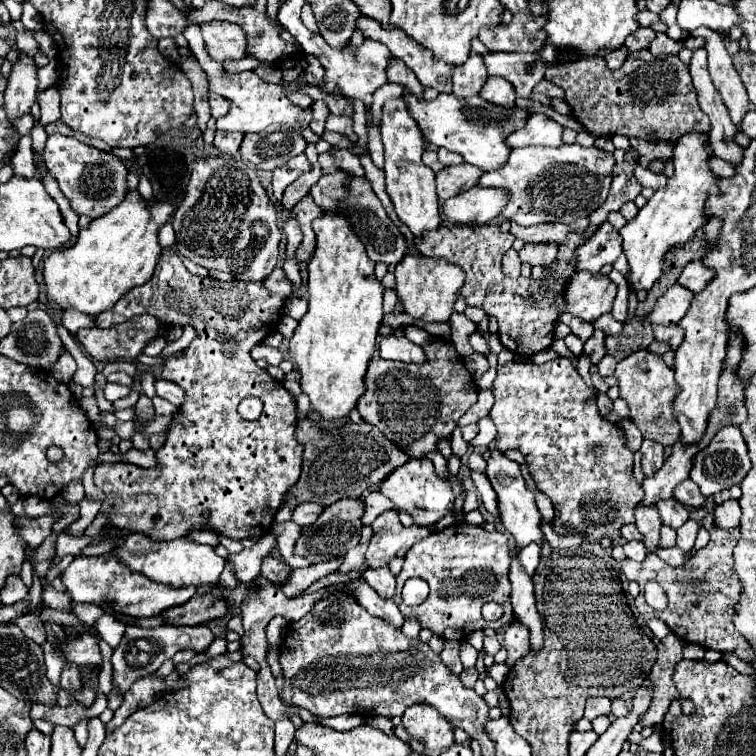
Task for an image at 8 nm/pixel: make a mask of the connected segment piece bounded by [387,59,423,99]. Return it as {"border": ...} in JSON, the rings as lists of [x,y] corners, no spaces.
{"border":[[[391,59],[389,67],[387,67],[387,77],[391,83],[399,83],[403,85],[409,93],[413,93],[417,99],[423,99],[423,87],[417,81],[417,77],[413,75],[413,71],[409,71],[409,67],[401,61],[401,59]]]}

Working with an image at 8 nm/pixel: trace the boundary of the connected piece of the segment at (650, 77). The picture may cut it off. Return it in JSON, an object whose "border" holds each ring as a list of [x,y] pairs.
{"border":[[[647,49],[629,53],[619,71],[609,71],[603,57],[589,57],[571,65],[551,67],[545,79],[565,91],[573,117],[595,137],[637,135],[647,139],[649,131],[655,131],[661,141],[675,147],[675,141],[689,131],[709,133],[709,117],[697,105],[689,67],[677,55],[653,57]]]}

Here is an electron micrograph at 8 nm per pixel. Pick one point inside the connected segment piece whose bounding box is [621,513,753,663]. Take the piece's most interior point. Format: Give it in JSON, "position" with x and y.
{"position":[699,592]}

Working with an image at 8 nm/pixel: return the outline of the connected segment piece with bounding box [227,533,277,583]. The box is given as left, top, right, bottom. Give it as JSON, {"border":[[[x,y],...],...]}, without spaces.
{"border":[[[273,533],[263,535],[253,547],[243,549],[237,555],[231,555],[227,561],[233,563],[235,567],[235,575],[239,581],[253,581],[257,577],[261,577],[261,563],[265,557],[271,555],[271,551],[277,547],[277,539]]]}

